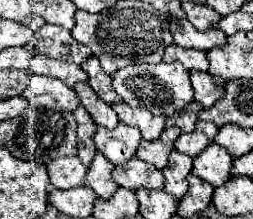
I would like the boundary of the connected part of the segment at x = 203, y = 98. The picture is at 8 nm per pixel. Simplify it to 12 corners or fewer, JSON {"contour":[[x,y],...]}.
{"contour":[[190,72],[194,100],[212,106],[226,82],[208,72]]}

